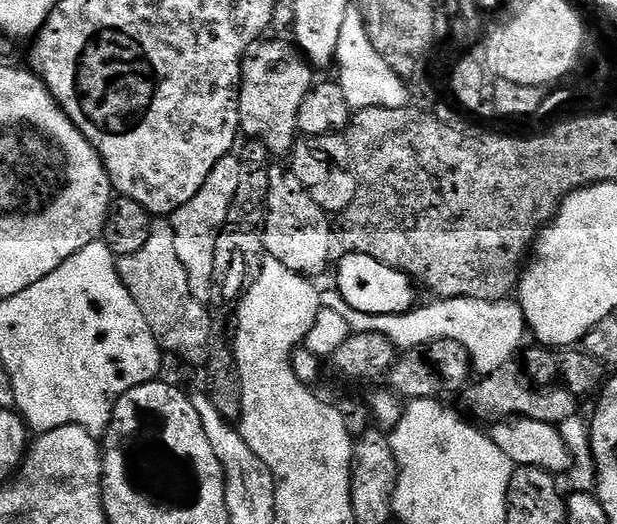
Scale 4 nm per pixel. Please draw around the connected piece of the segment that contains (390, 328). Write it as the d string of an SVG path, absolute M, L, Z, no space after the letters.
M508 297L497 301L485 301L484 299L440 299L436 298L435 303L416 305L410 311L400 315L373 315L369 319L369 329L373 333L381 333L395 342L396 348L410 349L412 347L426 347L433 341L448 339L465 345L465 349L471 357L471 364L480 376L492 375L497 369L501 369L506 363L516 358L519 346L523 338L528 338L529 328L523 310L519 308L514 298Z

